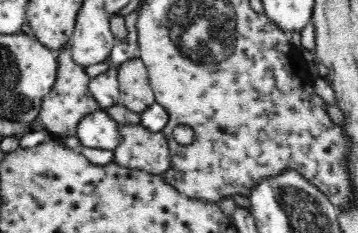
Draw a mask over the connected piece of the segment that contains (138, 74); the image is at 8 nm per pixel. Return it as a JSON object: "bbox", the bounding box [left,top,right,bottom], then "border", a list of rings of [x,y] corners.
{"bbox":[117,58,156,113],"border":[[[140,58],[129,59],[118,66],[120,97],[117,103],[130,111],[142,113],[156,103],[148,70]]]}

